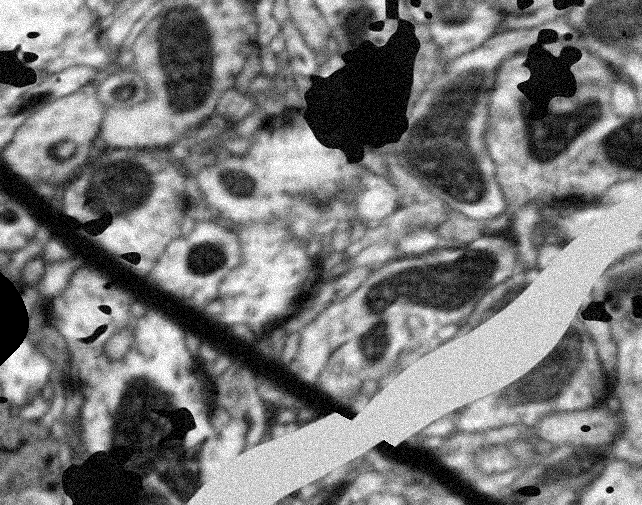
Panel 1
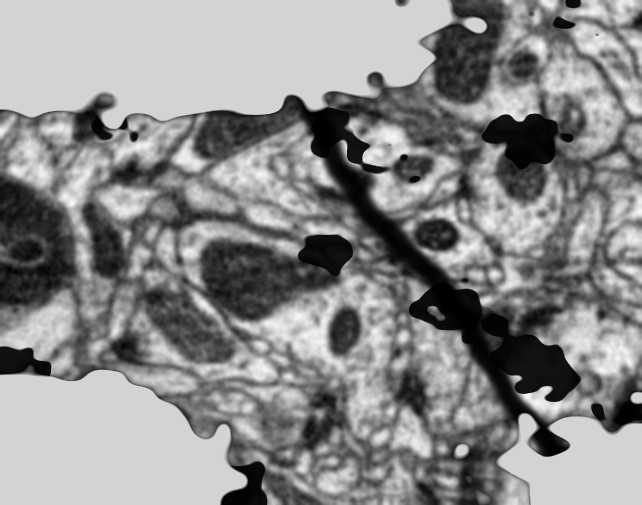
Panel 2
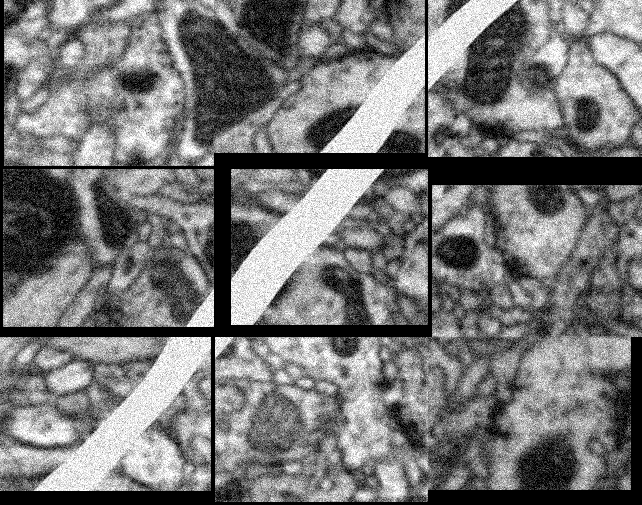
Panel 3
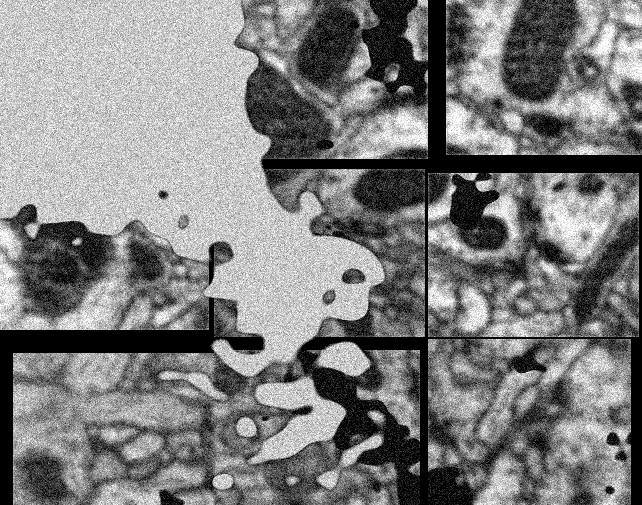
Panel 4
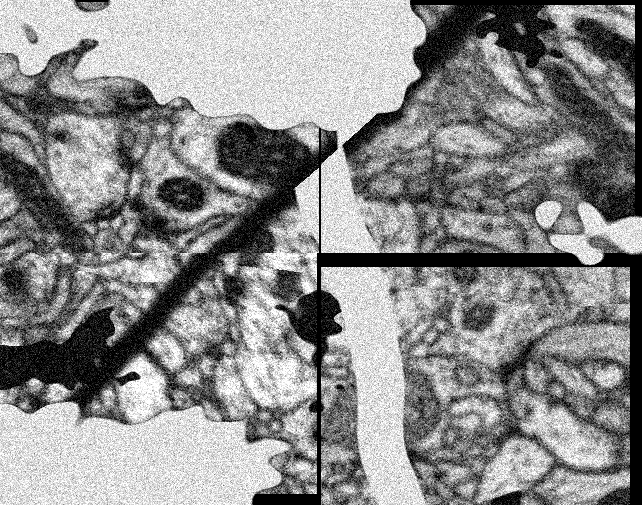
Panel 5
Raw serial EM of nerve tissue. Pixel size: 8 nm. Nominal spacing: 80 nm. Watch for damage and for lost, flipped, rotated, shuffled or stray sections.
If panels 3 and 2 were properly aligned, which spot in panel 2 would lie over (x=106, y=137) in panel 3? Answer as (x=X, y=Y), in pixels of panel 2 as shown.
(x=108, y=144)

